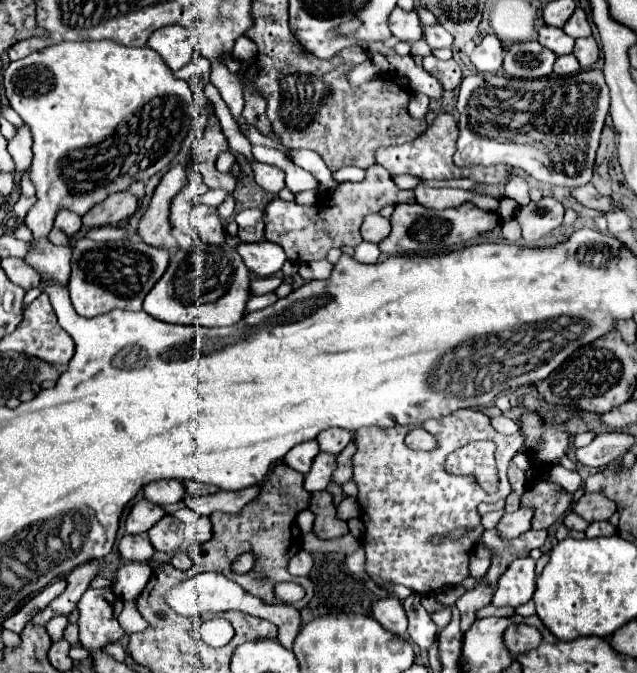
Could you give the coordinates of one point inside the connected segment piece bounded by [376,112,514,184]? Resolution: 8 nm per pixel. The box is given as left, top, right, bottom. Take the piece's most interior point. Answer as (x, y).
(429, 156)

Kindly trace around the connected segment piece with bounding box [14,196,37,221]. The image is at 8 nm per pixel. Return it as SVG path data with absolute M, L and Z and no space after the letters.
M20 197L20 199L15 204L15 216L18 217L19 220L24 220L26 214L30 210L30 208L35 204L37 198L33 197Z

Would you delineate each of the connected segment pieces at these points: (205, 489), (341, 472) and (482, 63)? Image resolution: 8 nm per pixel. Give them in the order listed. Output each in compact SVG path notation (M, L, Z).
M188 480L188 482L184 482L184 486L186 486L186 492L188 492L190 496L206 496L206 494L214 494L214 492L218 490L216 486L200 484L200 482L196 482L196 480Z
M350 442L340 454L338 454L338 468L334 470L334 482L336 484L344 484L352 478L352 456L356 452L356 446L354 442Z
M484 36L482 42L470 54L470 60L480 72L496 74L504 60L504 50L502 50L500 40L496 36Z

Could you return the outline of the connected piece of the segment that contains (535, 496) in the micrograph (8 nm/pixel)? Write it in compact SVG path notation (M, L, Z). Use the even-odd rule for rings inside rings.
M552 482L532 484L522 496L522 506L534 508L534 530L550 528L570 508L570 504L572 496Z

